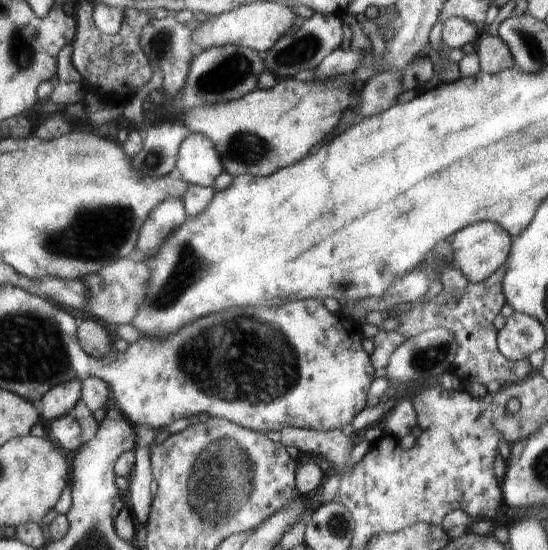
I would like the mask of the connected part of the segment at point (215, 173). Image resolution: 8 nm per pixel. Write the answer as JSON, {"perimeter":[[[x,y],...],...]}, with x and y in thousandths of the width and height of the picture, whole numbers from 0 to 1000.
{"perimeter":[[[361,240],[339,247],[325,269],[319,305],[343,336],[387,340],[391,327],[411,313],[403,284],[389,255]]]}

